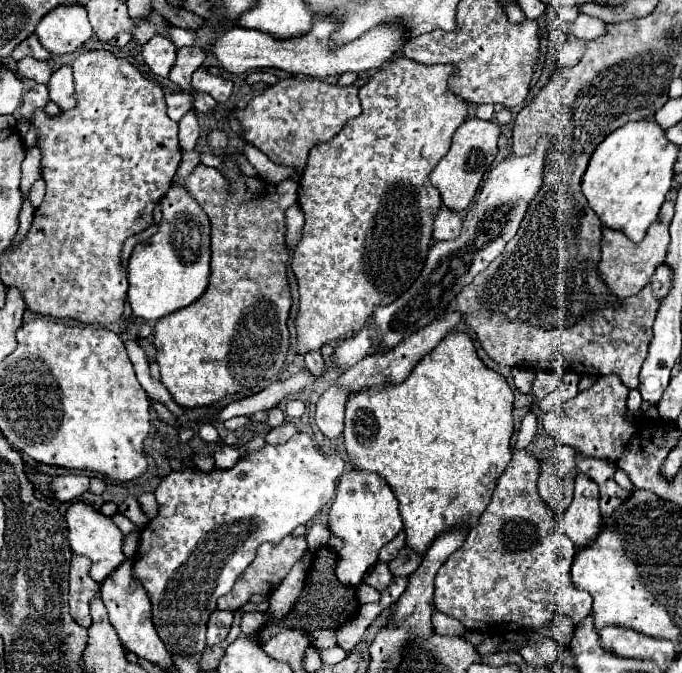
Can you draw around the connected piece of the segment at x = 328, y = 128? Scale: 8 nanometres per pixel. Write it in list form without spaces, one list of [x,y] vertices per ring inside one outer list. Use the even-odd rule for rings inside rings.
[[[287,78],[255,96],[243,110],[235,108],[229,114],[241,124],[243,140],[259,148],[271,162],[295,166],[301,172],[305,170],[309,150],[317,142],[329,142],[347,120],[361,114],[359,104],[359,86],[337,86],[323,80],[297,80]]]

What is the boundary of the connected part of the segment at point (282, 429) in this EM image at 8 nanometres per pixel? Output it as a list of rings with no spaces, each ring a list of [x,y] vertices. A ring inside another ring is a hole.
[[[279,426],[279,428],[273,428],[273,430],[267,434],[265,442],[269,442],[269,444],[283,444],[283,442],[287,442],[293,434],[297,434],[297,428],[295,428],[295,426]]]

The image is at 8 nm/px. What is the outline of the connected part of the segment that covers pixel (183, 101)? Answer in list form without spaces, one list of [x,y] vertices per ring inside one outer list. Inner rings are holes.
[[[179,92],[179,94],[165,94],[167,104],[167,116],[175,122],[179,122],[191,108],[193,108],[193,96]]]

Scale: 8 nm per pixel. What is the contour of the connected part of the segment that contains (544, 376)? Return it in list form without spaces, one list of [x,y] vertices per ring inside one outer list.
[[[539,370],[533,380],[531,396],[537,400],[543,400],[547,394],[555,392],[559,386],[561,386],[561,374],[553,374],[553,370]]]

